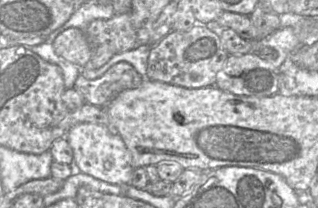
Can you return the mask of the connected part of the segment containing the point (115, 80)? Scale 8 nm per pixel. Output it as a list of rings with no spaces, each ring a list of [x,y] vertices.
[[[119,62],[94,80],[88,80],[80,74],[73,88],[83,96],[86,103],[106,108],[122,91],[135,89],[143,81],[142,76],[131,64]]]

